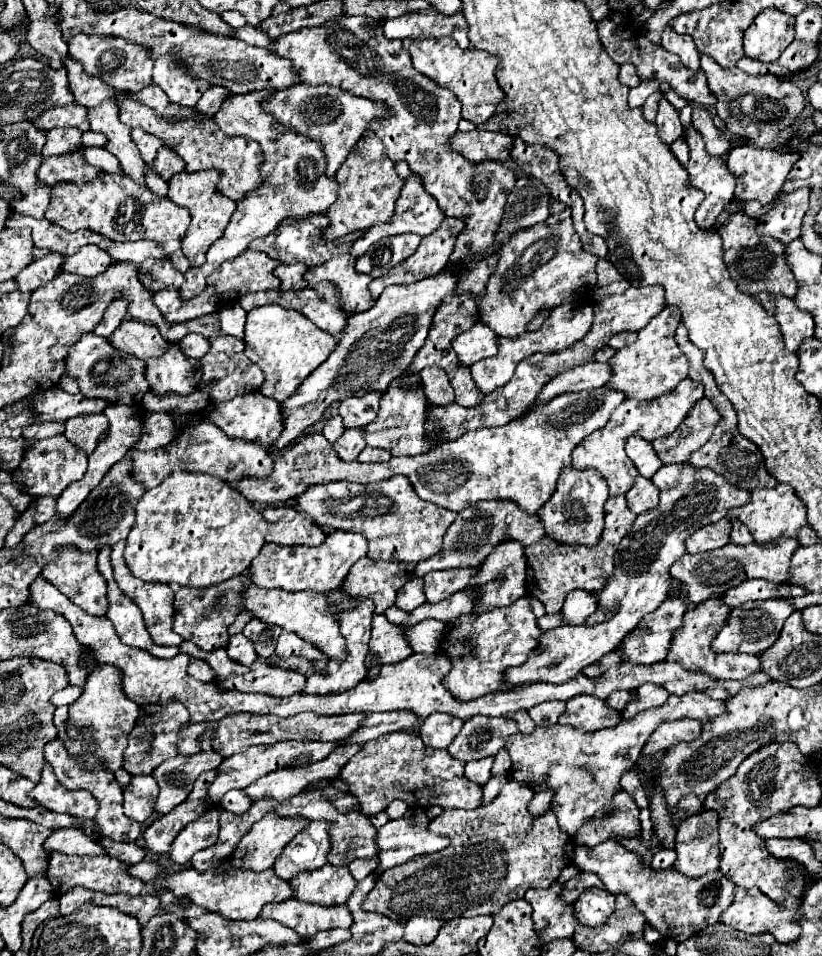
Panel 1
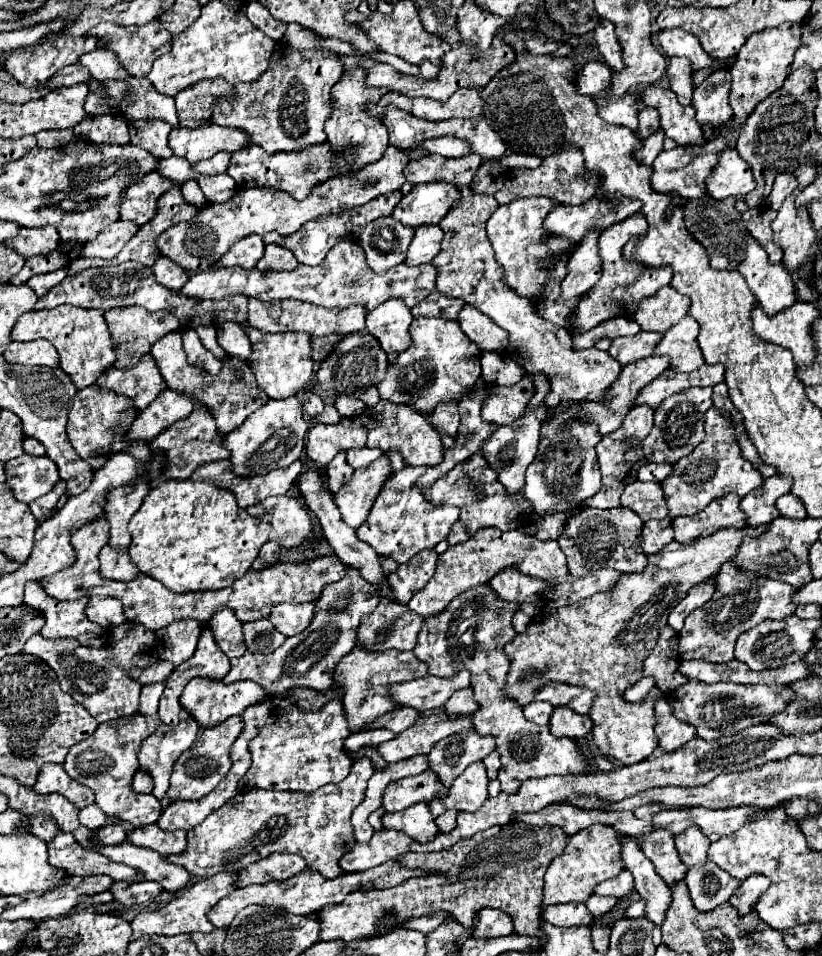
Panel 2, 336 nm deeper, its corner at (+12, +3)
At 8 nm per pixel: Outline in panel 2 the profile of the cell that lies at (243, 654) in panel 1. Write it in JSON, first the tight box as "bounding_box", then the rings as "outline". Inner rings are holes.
{"bounding_box":[208,608,246,658],"outline":[[[220,608],[216,616],[212,616],[208,628],[212,630],[216,644],[228,658],[236,658],[246,652],[246,644],[242,636],[242,622],[228,608]]]}

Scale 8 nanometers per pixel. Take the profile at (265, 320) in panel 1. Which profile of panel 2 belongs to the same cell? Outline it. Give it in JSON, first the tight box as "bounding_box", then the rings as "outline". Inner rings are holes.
{"bounding_box":[246,332,314,398],"outline":[[[278,332],[278,334],[260,334],[260,340],[252,338],[252,354],[246,360],[250,370],[256,376],[258,388],[262,388],[270,398],[286,398],[298,394],[314,374],[312,360],[312,336],[306,332]]]}

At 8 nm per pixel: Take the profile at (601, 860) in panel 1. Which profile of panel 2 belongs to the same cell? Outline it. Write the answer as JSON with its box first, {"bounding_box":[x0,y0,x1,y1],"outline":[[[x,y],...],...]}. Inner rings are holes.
{"bounding_box":[686,862,740,912],"outline":[[[706,862],[686,872],[686,886],[694,906],[700,912],[708,912],[728,902],[728,898],[740,886],[740,880],[734,880],[728,872],[714,866],[712,862]]]}

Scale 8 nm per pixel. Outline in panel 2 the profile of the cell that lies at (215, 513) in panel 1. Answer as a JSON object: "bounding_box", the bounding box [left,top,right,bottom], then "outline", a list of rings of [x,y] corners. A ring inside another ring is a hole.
{"bounding_box":[128,478,268,592],"outline":[[[188,478],[188,480],[162,480],[162,484],[156,484],[154,488],[150,488],[150,492],[146,494],[140,510],[138,510],[138,512],[132,516],[132,520],[128,522],[128,532],[130,532],[130,536],[132,536],[132,544],[130,544],[128,552],[130,552],[132,564],[136,566],[136,570],[142,572],[142,574],[146,574],[146,576],[156,578],[158,582],[162,582],[162,584],[164,584],[168,590],[172,590],[172,592],[220,590],[220,588],[230,586],[238,576],[244,576],[244,574],[250,570],[252,562],[256,560],[256,556],[258,556],[258,552],[260,552],[260,548],[262,548],[262,544],[268,542],[268,522],[264,522],[264,520],[260,520],[260,518],[254,518],[254,516],[250,516],[246,510],[238,508],[236,498],[234,498],[234,494],[232,494],[230,490],[218,488],[212,480],[190,480],[190,478]]]}

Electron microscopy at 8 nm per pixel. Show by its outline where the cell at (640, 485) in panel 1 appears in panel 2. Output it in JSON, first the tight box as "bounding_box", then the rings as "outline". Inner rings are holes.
{"bounding_box":[622,482,666,522],"outline":[[[630,482],[622,492],[622,506],[634,510],[644,522],[666,518],[666,500],[658,482]]]}

